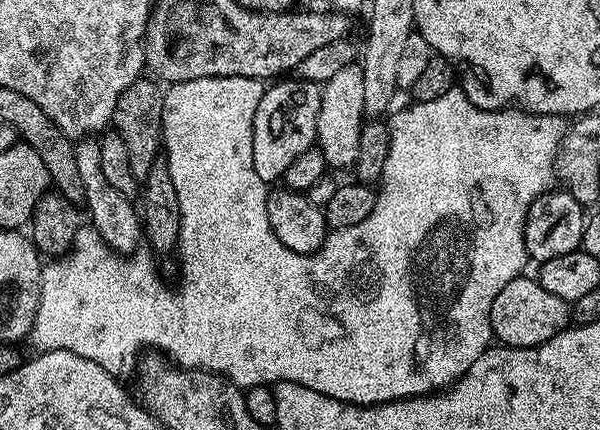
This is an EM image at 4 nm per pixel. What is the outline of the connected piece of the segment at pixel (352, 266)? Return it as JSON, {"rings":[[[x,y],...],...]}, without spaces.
{"rings":[[[204,77],[170,84],[164,90],[161,136],[163,153],[167,158],[171,179],[174,180],[181,212],[181,226],[175,248],[177,253],[181,252],[181,286],[172,289],[164,285],[147,254],[142,251],[128,255],[116,253],[100,235],[93,232],[92,224],[82,224],[68,253],[46,260],[41,266],[39,307],[29,331],[28,344],[33,344],[34,350],[43,353],[66,349],[75,355],[83,355],[83,359],[99,363],[103,371],[118,379],[125,379],[129,372],[129,376],[134,372],[143,353],[141,345],[158,345],[162,349],[158,350],[172,358],[178,366],[186,369],[200,367],[211,373],[222,374],[243,391],[253,385],[290,381],[311,387],[311,391],[331,395],[331,399],[336,401],[346,401],[349,405],[386,405],[388,401],[424,397],[448,389],[466,373],[475,359],[479,359],[479,355],[490,348],[494,336],[489,316],[495,295],[499,295],[499,291],[503,291],[511,279],[526,272],[525,261],[530,260],[525,246],[527,211],[533,198],[546,192],[552,186],[549,184],[554,184],[553,164],[567,128],[566,118],[546,113],[529,113],[520,107],[480,109],[467,99],[465,90],[460,87],[447,91],[447,95],[439,95],[439,99],[413,101],[406,109],[398,108],[387,121],[391,131],[391,151],[387,151],[387,163],[383,167],[377,202],[371,215],[367,215],[363,223],[355,223],[355,227],[332,230],[321,248],[315,252],[300,253],[291,251],[291,247],[283,247],[283,243],[275,239],[275,231],[271,231],[267,219],[265,201],[269,198],[269,189],[267,183],[255,175],[253,120],[266,88],[266,82],[256,77]]]}

